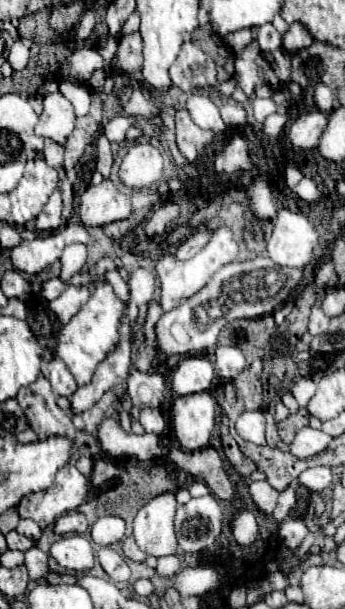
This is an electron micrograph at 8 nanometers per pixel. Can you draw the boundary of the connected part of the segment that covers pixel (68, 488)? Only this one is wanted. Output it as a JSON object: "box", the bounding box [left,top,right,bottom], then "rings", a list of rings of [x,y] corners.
{"box":[19,465,89,529],"rings":[[[67,465],[59,469],[53,487],[39,493],[31,493],[21,499],[19,515],[23,519],[33,519],[41,529],[45,529],[47,525],[55,523],[57,517],[85,503],[87,493],[89,493],[89,479],[81,475],[77,467]]]}

